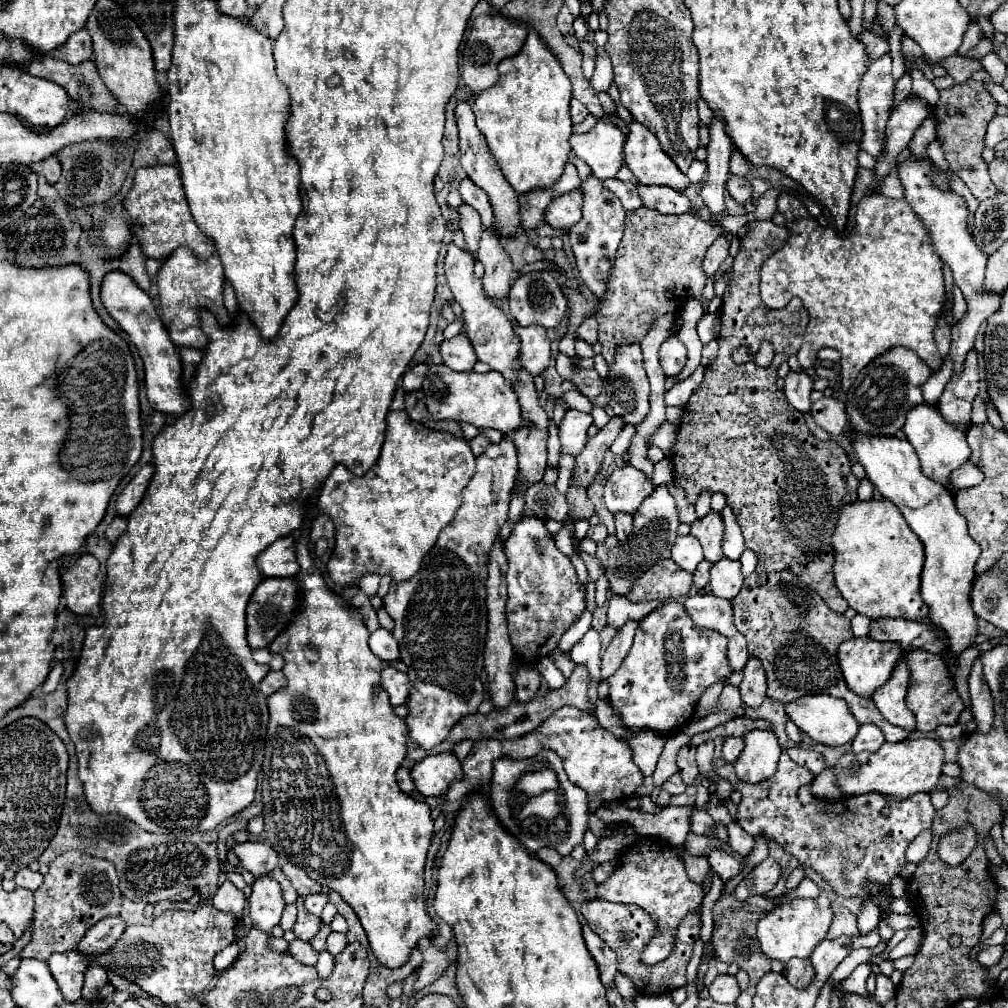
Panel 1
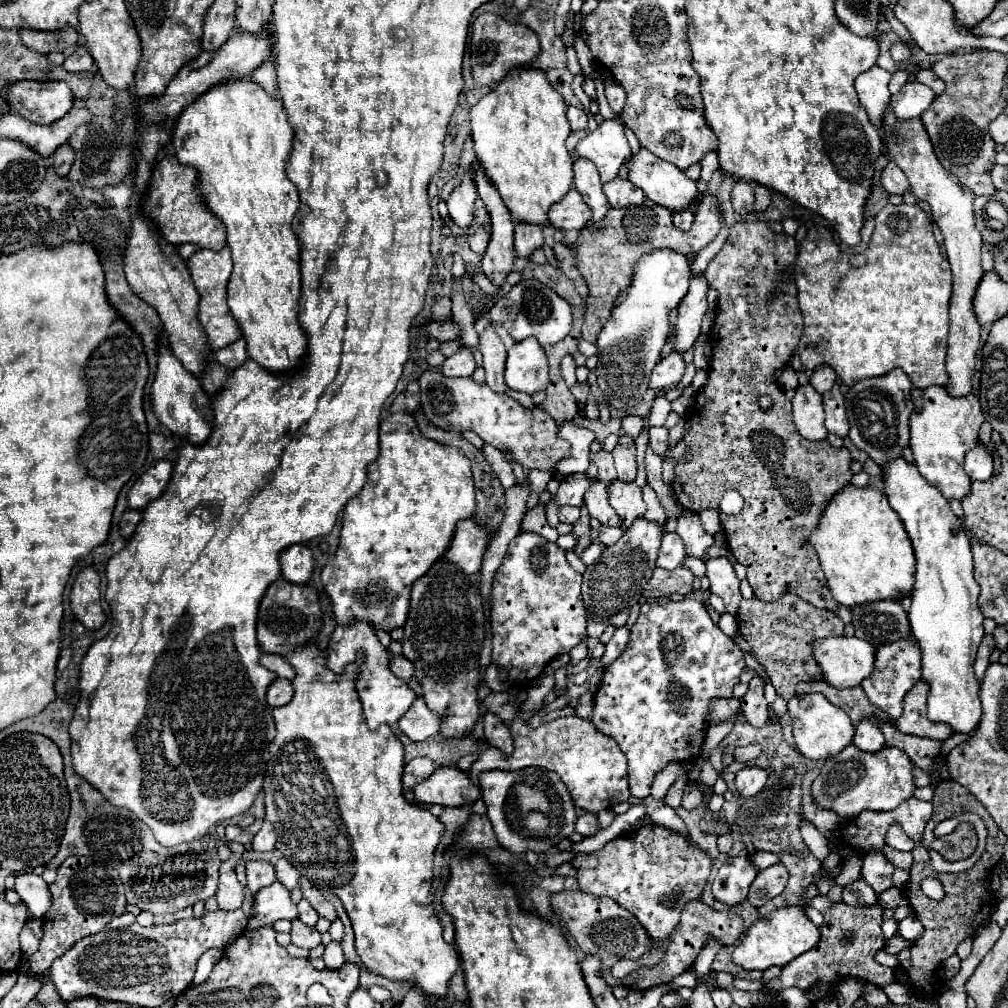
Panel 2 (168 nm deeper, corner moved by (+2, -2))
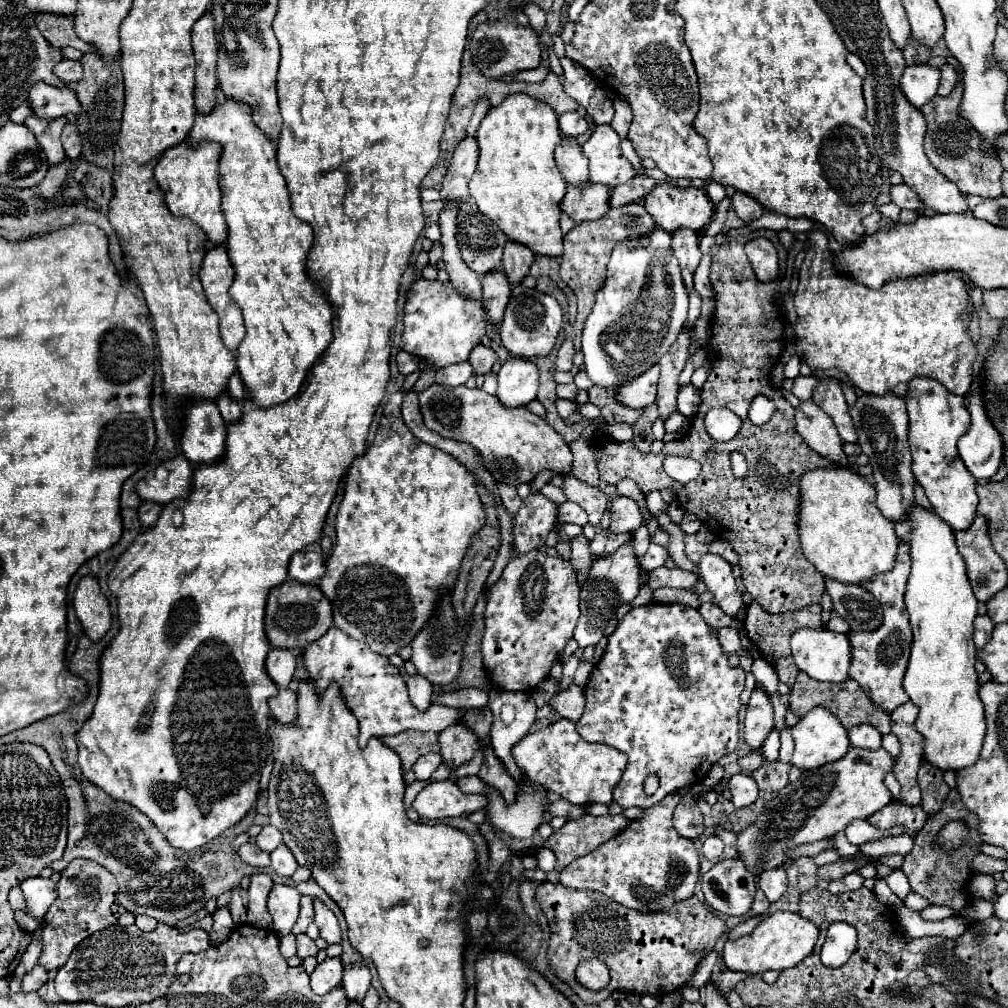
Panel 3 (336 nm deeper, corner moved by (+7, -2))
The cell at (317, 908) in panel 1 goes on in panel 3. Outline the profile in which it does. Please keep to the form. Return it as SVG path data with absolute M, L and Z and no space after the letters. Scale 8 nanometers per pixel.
M302 897L300 917L298 917L298 921L296 921L296 925L294 925L292 933L294 933L294 935L304 933L304 931L306 931L306 927L308 927L312 921L314 921L314 901L312 901L312 897Z

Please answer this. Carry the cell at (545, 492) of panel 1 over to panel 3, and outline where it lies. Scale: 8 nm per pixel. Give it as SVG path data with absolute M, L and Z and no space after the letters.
M566 501L566 503L560 505L558 521L560 523L576 523L576 525L584 527L588 523L588 515L586 515L586 511L580 505L576 505L572 501Z

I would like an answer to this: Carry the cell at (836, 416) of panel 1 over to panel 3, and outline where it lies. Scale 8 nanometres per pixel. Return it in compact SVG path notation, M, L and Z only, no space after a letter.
M820 379L820 383L814 389L812 401L834 421L842 441L856 443L856 427L848 411L848 403L842 393L842 385L838 379Z

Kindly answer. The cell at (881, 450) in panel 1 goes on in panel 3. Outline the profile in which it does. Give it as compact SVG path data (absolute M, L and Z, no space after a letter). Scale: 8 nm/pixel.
M914 505L908 519L896 523L896 535L910 543L912 571L906 589L906 609L914 633L912 653L904 675L904 691L920 707L914 723L924 737L922 757L940 771L960 771L978 761L984 743L984 707L978 697L978 675L974 669L976 647L972 641L978 601L966 577L954 531L934 515Z

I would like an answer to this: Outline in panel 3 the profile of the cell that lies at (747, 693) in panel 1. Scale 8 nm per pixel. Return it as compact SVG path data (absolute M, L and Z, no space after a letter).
M754 689L744 719L744 741L748 743L750 749L760 749L772 729L774 729L772 703L764 691Z

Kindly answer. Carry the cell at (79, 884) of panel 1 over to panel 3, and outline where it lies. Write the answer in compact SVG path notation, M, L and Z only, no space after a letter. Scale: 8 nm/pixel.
M74 859L58 881L58 899L48 907L42 919L42 955L40 965L48 971L60 969L74 947L90 933L114 925L118 919L118 885L110 871L90 859Z

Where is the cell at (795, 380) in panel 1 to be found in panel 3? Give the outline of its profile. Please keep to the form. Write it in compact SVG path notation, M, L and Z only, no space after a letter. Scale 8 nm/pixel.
M802 401L796 407L796 431L808 447L818 451L818 455L830 459L836 465L848 465L848 457L842 449L844 441L840 439L832 419L824 415L822 409L814 407L812 401Z

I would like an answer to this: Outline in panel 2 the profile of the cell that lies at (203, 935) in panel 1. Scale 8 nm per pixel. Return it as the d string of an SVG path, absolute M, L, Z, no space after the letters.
M219 909L205 913L199 919L191 917L169 925L141 927L139 923L133 923L127 929L101 931L79 939L65 955L55 959L49 975L63 1001L95 995L129 1005L159 1007L191 985L195 965L205 951L229 947L245 927L247 917L241 909L231 913Z

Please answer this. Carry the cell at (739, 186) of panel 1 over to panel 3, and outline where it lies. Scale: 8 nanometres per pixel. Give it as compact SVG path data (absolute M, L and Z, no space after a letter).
M736 191L732 195L732 205L734 205L736 215L746 223L754 221L754 219L760 219L762 213L764 213L764 207L758 201L754 201L752 197L748 197L748 195L740 193L740 191Z

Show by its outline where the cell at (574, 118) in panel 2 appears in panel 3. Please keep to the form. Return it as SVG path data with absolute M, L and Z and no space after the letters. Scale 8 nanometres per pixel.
M578 111L562 113L558 119L558 125L560 125L560 131L564 135L570 135L570 137L578 137L588 129L588 121Z

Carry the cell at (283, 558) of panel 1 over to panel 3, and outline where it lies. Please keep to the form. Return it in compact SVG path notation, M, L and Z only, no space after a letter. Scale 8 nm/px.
M298 551L292 555L288 575L300 583L318 581L326 573L326 557L314 551Z

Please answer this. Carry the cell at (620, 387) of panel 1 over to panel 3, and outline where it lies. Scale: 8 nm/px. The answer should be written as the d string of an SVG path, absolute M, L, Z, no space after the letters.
M654 227L650 235L642 235L642 239L626 239L614 247L604 287L596 293L596 305L590 317L584 323L582 333L582 353L586 357L586 373L588 377L602 387L612 389L614 385L622 385L628 379L634 379L648 371L652 365L660 361L660 357L670 349L682 323L688 313L688 293L680 275L678 259L674 259L674 251L670 247L670 233Z

